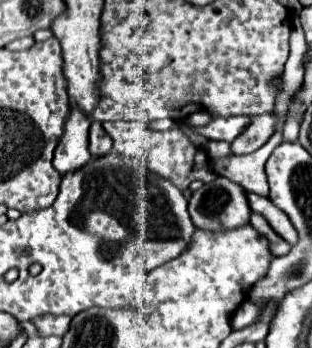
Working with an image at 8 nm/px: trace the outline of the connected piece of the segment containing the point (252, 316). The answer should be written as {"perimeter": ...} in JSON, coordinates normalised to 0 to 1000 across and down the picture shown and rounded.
{"perimeter":[[[785,865],[766,882],[766,894],[753,899],[753,911],[740,917],[740,940],[747,945],[785,945],[785,940],[811,934],[817,922],[830,922],[830,888],[804,865]]]}

